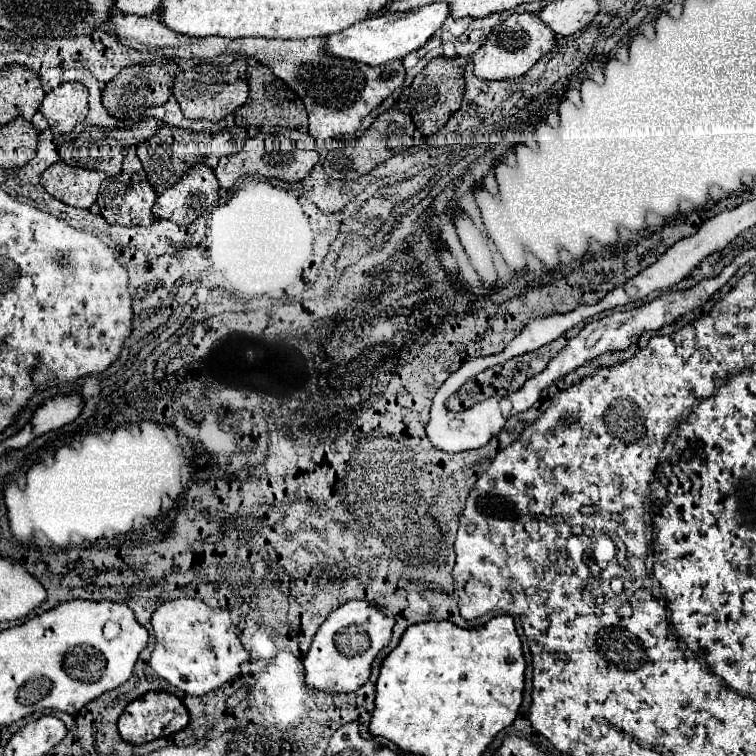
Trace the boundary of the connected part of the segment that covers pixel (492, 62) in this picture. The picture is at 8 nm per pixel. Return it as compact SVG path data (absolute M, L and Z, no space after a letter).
M523 12L509 16L501 26L497 26L487 42L473 54L475 76L481 80L509 80L523 76L535 62L539 62L545 54L555 46L555 32L543 24L537 14Z

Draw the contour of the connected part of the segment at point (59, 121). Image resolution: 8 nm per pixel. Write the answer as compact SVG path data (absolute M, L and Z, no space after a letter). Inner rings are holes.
M67 82L51 90L43 104L41 114L49 122L55 138L69 134L79 122L87 118L87 88L79 82Z

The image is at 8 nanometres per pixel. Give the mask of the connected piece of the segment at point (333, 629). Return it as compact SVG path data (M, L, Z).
M365 600L345 602L331 612L331 616L317 630L303 660L305 682L323 692L355 692L369 680L371 664L375 656L389 644L393 624L395 616L391 612L383 612Z

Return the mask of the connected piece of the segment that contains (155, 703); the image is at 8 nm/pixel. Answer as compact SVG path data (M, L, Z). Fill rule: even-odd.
M147 692L143 696L139 696L137 700L133 700L125 712L119 718L119 734L125 742L129 744L145 744L157 738L165 738L171 736L179 730L183 730L189 724L189 712L183 706L183 702L169 692Z

